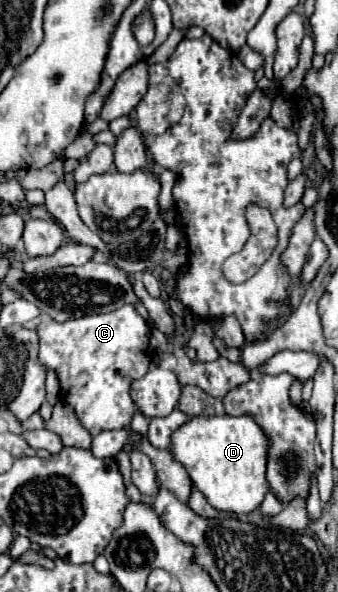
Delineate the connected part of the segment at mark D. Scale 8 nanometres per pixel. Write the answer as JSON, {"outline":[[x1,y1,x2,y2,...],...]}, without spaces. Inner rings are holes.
{"outline":[[247,415,193,417,171,435,171,453,173,459,187,469,195,489,199,489,217,511,235,515,251,513,269,491,265,481,267,437]]}

